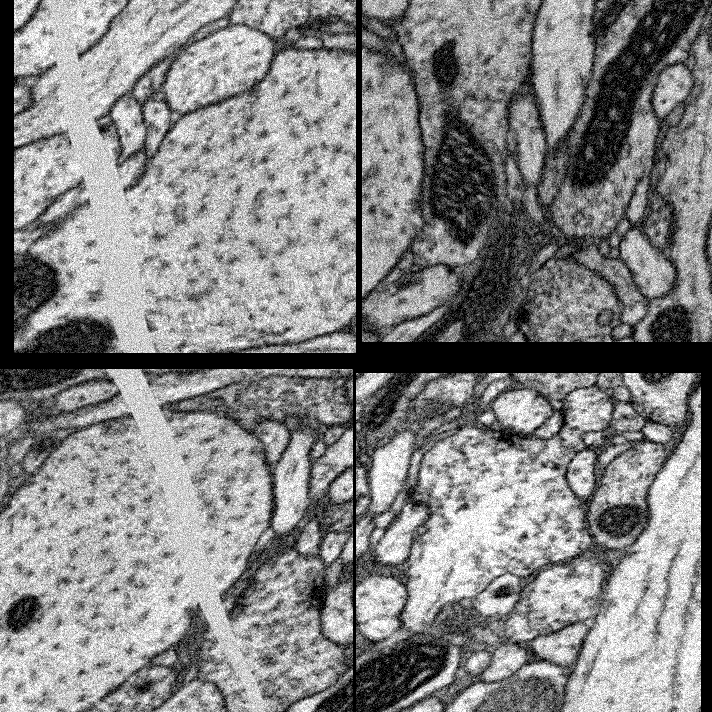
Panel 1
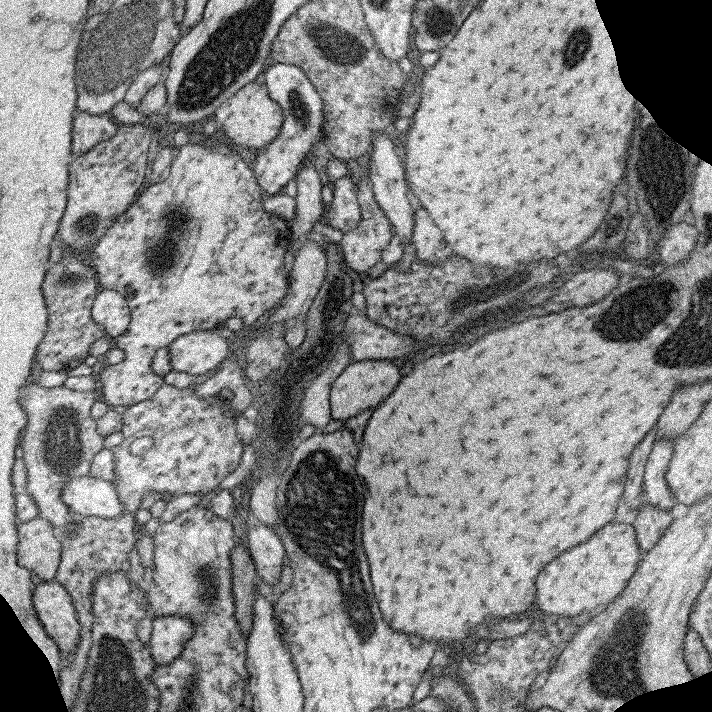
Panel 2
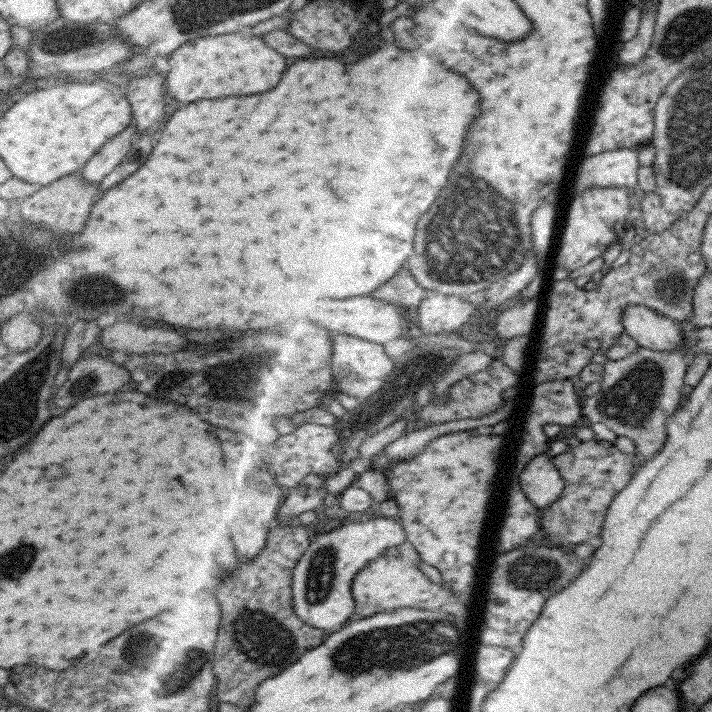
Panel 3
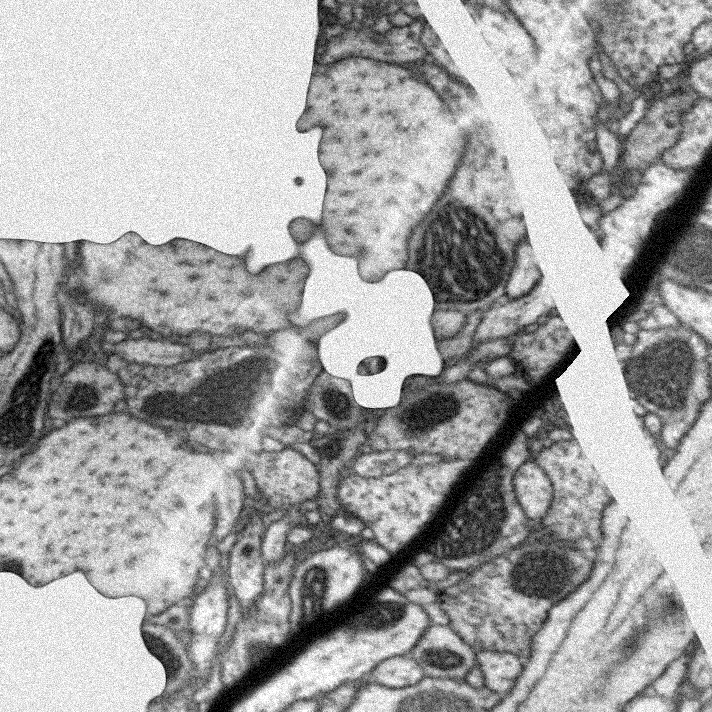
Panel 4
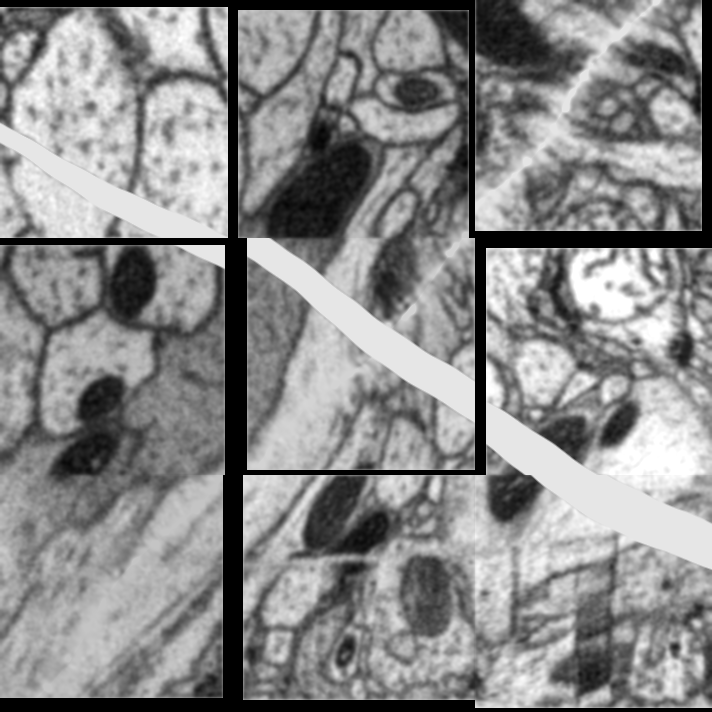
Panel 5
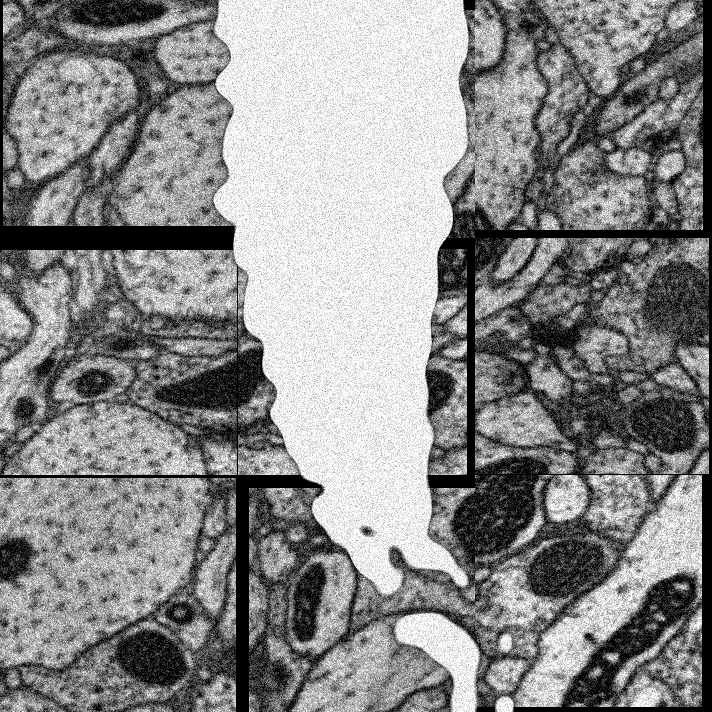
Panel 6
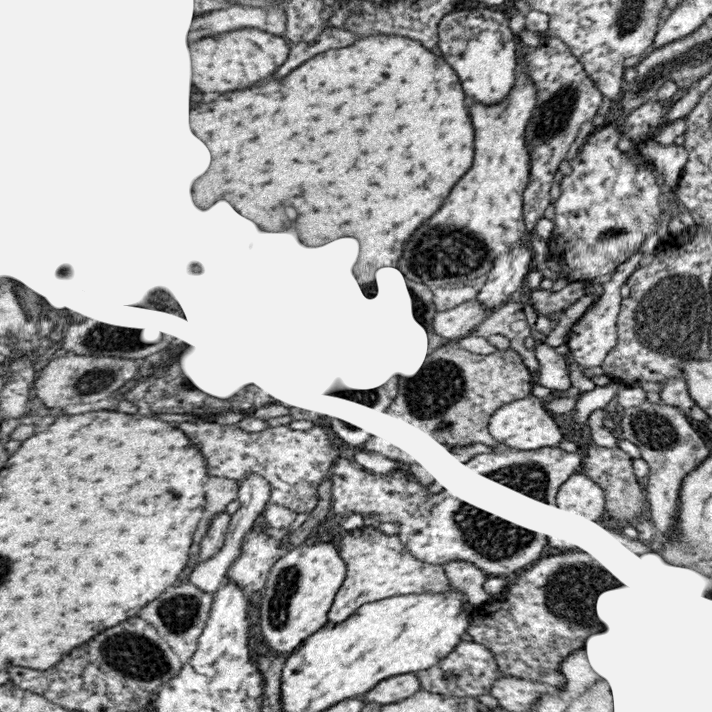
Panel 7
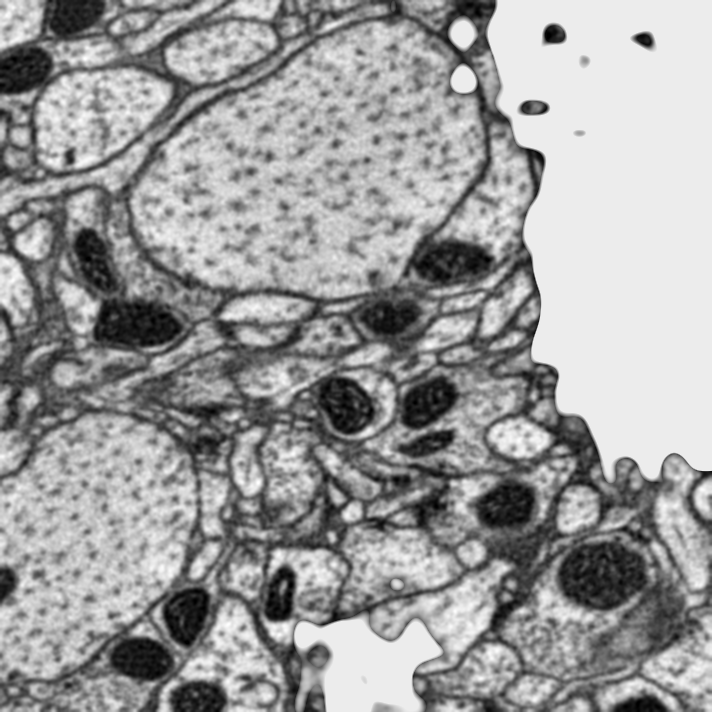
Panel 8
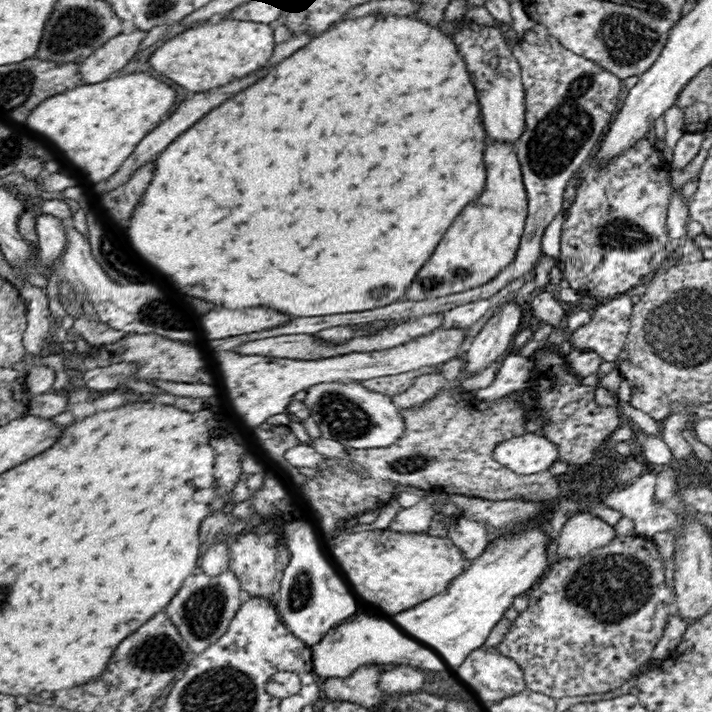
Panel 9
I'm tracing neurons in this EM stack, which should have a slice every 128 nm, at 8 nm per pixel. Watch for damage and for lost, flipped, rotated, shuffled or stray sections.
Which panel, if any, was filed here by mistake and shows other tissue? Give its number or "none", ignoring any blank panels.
5

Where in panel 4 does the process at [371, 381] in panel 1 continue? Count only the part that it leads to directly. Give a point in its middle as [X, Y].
[439, 325]

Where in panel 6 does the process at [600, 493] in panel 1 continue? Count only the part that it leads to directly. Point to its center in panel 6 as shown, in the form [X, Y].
[620, 499]

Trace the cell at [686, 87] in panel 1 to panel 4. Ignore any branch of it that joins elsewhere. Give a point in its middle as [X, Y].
[664, 186]

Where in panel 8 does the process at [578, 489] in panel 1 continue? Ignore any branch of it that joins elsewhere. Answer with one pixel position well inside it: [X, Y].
[578, 508]

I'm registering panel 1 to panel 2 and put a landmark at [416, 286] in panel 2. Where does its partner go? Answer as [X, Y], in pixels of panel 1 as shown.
[296, 415]

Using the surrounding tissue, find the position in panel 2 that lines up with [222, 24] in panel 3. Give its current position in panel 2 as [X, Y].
[608, 613]

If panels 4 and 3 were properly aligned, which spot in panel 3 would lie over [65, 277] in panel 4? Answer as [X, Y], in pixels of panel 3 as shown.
[84, 262]

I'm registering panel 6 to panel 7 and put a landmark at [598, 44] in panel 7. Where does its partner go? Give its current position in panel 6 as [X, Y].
[600, 47]

